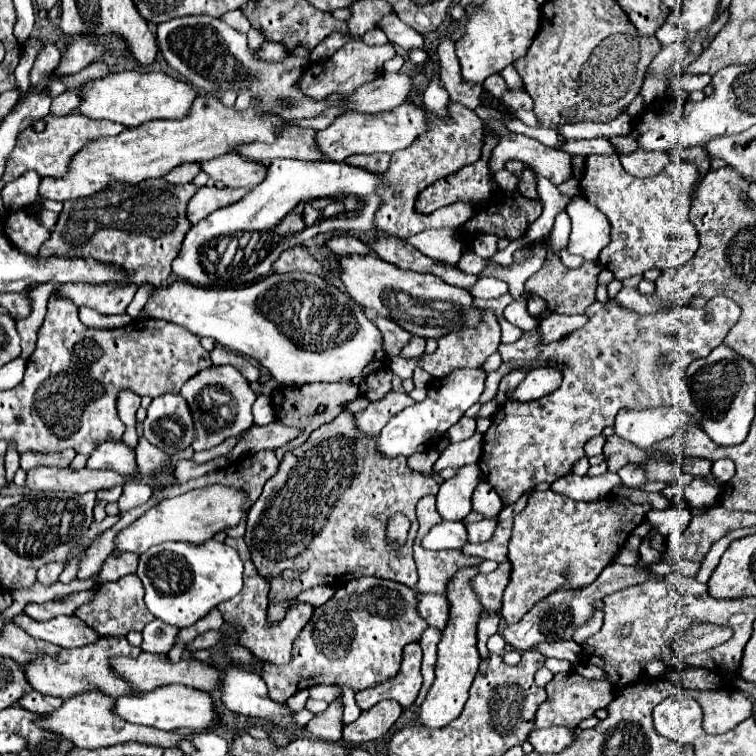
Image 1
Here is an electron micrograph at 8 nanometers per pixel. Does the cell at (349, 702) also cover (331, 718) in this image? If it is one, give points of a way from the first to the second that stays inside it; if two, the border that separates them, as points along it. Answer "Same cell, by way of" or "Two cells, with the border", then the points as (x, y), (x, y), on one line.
Two cells, with the border (341, 698), (344, 707), (342, 717), (342, 725), (344, 727)

